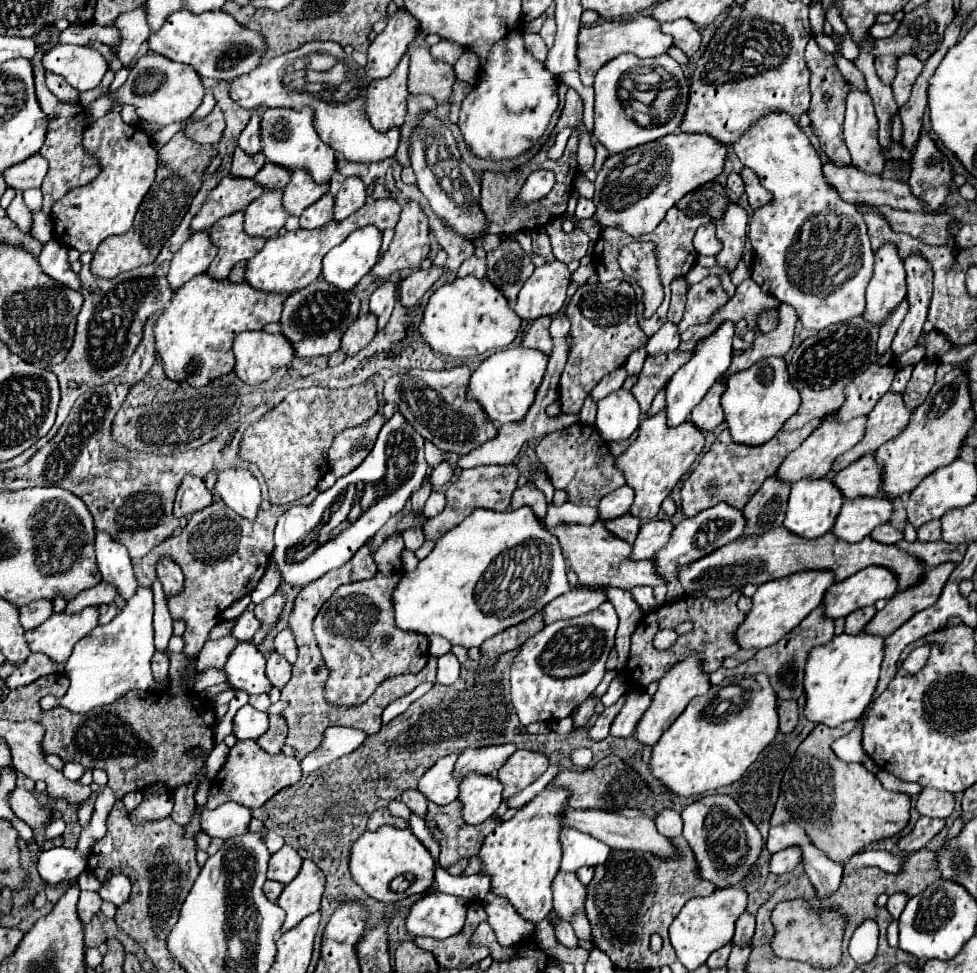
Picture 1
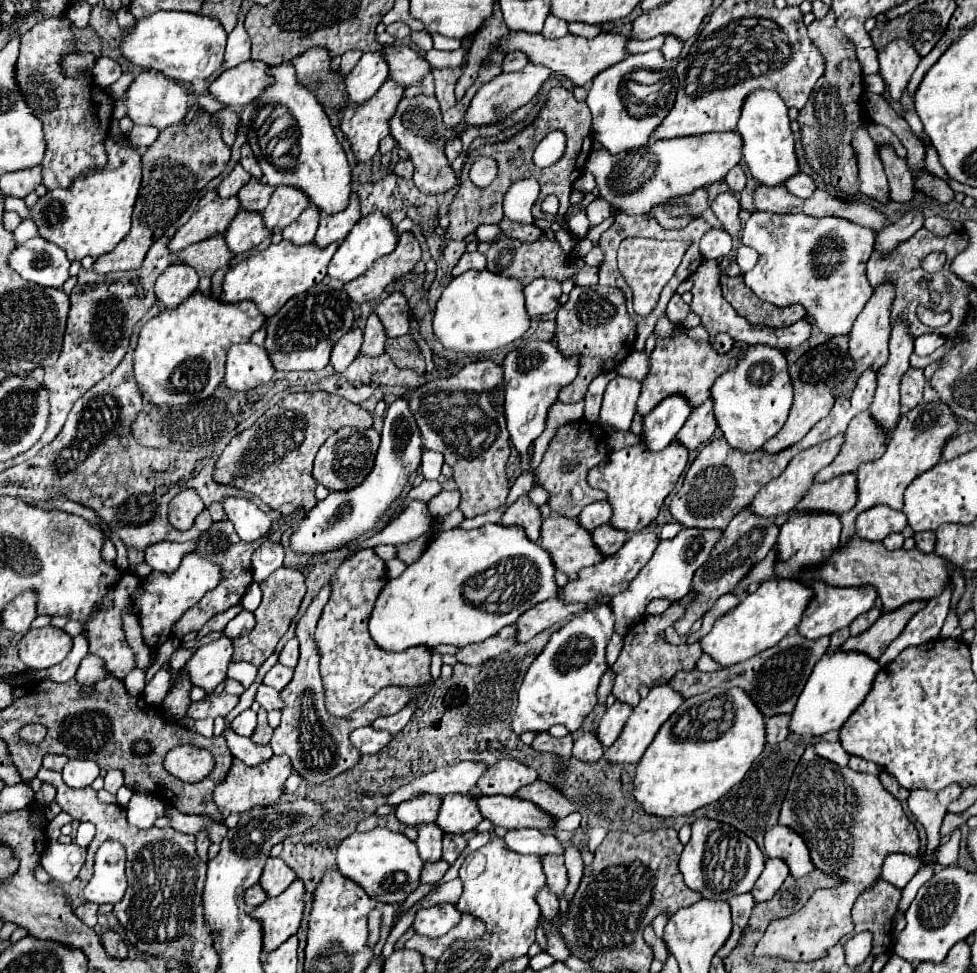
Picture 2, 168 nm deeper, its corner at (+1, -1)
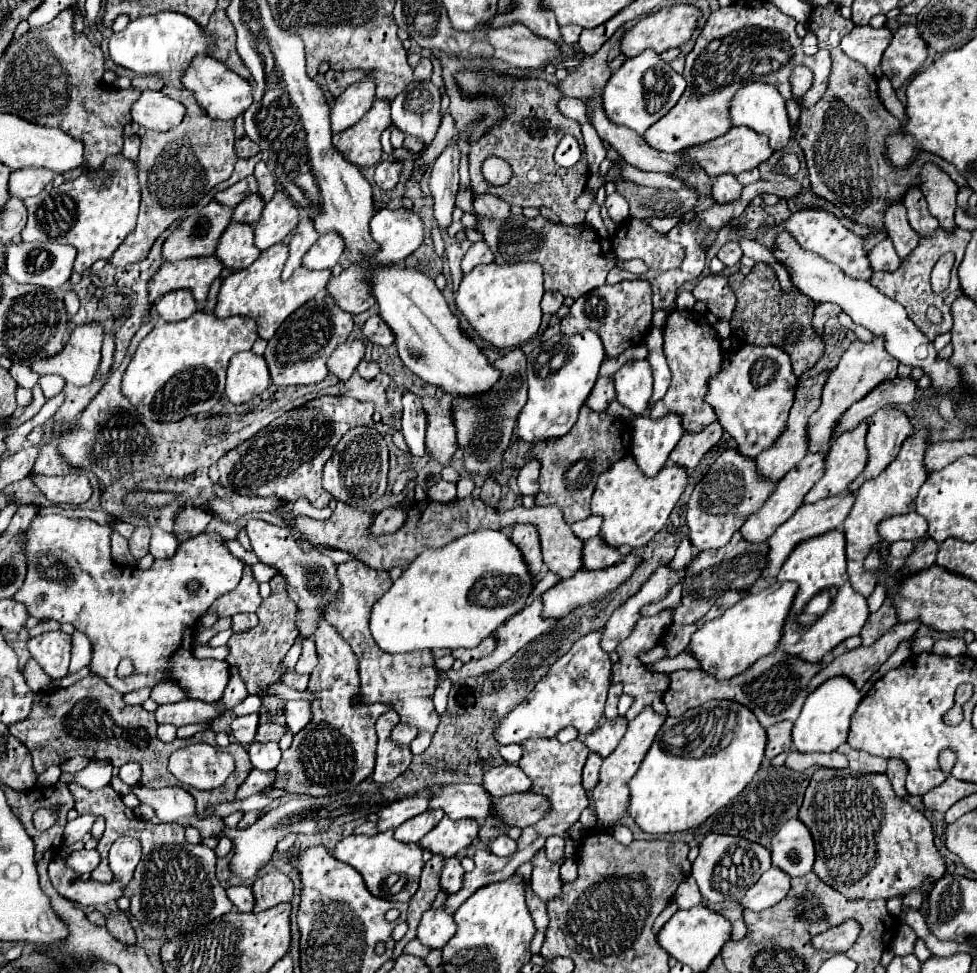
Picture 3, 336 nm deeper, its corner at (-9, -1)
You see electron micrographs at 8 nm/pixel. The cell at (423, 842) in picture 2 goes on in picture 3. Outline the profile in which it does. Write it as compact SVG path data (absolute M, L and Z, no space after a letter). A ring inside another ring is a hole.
M451 857L451 859L445 859L445 867L443 867L443 873L441 873L441 889L449 895L455 895L461 887L463 887L463 867L459 863L457 857Z

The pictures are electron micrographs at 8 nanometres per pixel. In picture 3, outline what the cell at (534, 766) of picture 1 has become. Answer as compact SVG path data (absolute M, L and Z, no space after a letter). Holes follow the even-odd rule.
M499 765L483 775L483 787L491 797L503 797L511 793L525 793L531 779L519 771L517 765Z

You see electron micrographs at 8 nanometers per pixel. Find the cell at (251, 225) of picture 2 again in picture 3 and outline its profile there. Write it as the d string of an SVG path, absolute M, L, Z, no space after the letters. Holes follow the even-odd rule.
M231 223L215 249L215 257L229 271L247 269L259 257L259 253L261 251L253 243L253 227L245 223Z

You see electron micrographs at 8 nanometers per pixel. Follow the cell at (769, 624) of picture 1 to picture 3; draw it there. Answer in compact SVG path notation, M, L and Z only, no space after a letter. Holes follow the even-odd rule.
M773 583L771 587L743 597L739 603L729 607L721 617L705 621L687 645L687 653L699 661L699 669L715 679L731 679L743 673L757 659L775 651L779 643L779 629L783 629L783 619L791 609L791 599L795 595L795 583Z

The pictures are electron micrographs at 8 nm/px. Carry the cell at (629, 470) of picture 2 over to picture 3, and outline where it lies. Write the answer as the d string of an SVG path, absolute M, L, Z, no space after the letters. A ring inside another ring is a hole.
M631 455L627 459L621 459L619 463L611 465L605 471L605 475L599 477L591 499L591 515L603 517L599 537L603 539L603 543L617 549L623 545L631 549L647 545L667 523L667 517L673 511L685 487L687 487L687 471L671 467L671 463L667 463L667 467L663 467L663 471L657 477L647 479L639 471Z

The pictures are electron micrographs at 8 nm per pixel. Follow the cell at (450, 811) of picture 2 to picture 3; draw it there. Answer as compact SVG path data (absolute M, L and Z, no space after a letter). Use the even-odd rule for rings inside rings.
M441 819L433 831L429 831L419 847L441 857L455 857L457 851L469 847L479 833L479 825L473 819Z

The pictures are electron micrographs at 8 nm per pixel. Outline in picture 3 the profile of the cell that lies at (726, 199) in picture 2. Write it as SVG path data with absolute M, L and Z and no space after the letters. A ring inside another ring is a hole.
M723 173L723 175L715 177L715 181L713 181L713 191L715 191L717 203L729 203L729 201L739 199L741 189L743 189L741 183L731 173Z

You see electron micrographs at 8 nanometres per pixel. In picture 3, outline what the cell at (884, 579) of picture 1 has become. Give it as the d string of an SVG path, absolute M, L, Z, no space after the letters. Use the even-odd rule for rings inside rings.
M829 531L827 535L819 535L819 539L807 539L807 543L801 543L801 547L795 549L795 553L789 555L787 563L783 563L777 581L793 581L799 585L793 605L789 609L787 621L781 629L781 641L777 645L779 651L797 657L801 661L807 663L819 663L823 659L825 653L829 653L833 647L837 647L841 641L845 641L847 637L859 635L861 627L865 625L867 617L869 617L869 609L867 609L867 601L863 595L859 595L847 577L845 541L841 531ZM827 591L831 595L831 605L829 609L811 625L811 627L803 627L799 625L797 617L803 613L805 605L817 595Z

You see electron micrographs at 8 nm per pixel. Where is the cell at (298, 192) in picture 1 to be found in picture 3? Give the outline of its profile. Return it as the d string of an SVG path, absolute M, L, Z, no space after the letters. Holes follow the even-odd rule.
M275 193L275 197L265 205L259 223L255 225L255 247L265 251L271 245L281 243L297 227L297 221L299 209L293 207L289 197Z

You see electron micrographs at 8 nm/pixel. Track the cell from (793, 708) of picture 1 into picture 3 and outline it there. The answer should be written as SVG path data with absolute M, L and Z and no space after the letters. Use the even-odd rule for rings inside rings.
M783 721L767 727L767 747L765 747L767 759L773 759L775 755L791 749L791 727L793 727L791 721Z

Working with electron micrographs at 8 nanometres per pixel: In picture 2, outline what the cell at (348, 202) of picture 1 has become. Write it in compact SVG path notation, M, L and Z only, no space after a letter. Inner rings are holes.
M357 191L351 193L351 199L349 199L349 205L347 209L339 211L339 213L333 213L333 215L323 215L321 217L321 223L319 223L319 229L317 229L317 235L315 235L315 243L319 247L325 247L333 241L341 241L349 235L349 231L353 229L353 225L361 219L361 211L359 211L359 195Z

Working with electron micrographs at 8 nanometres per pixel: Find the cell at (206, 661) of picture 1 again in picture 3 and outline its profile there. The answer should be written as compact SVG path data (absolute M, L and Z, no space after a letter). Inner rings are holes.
M35 515L31 529L25 533L29 573L21 591L17 591L13 599L23 603L27 611L41 621L53 619L57 623L71 623L75 629L83 631L93 647L93 657L89 663L91 673L103 677L105 683L109 683L119 693L141 687L153 689L159 681L169 677L177 681L177 685L187 693L187 699L199 699L203 703L221 701L229 683L229 663L213 658L193 657L193 627L217 597L237 587L245 563L231 555L225 539L217 533L201 533L183 541L171 559L153 561L151 569L147 571L115 565L111 559L109 541L111 527L107 525L99 525L89 519L67 519L63 515ZM191 579L201 583L201 589L195 595L187 591L187 581ZM123 657L129 657L137 671L127 679L117 677L117 665Z

